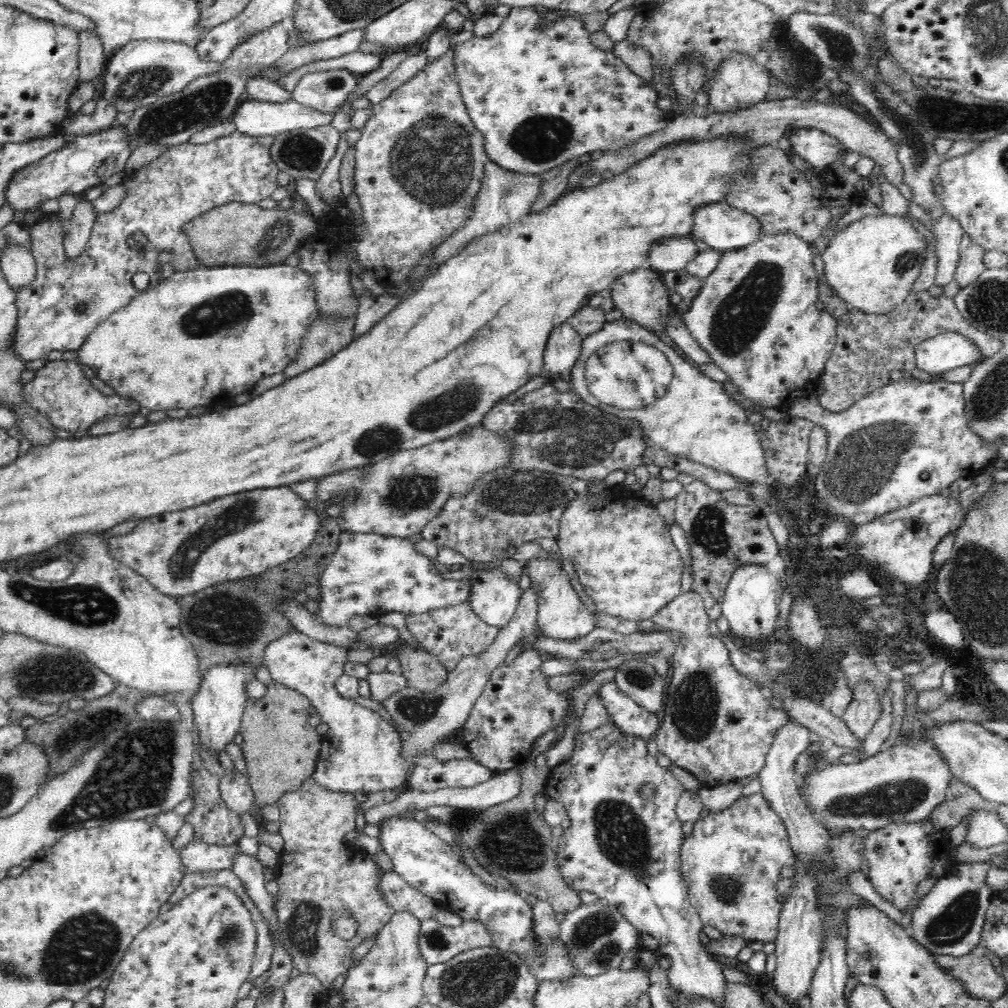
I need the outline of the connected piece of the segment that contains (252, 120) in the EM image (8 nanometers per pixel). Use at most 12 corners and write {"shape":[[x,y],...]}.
{"shape":[[294,99],[242,101],[236,130],[278,136],[332,124],[344,103],[320,112]]}

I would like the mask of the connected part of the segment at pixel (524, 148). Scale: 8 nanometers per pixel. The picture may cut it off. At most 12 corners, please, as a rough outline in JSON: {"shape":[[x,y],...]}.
{"shape":[[568,14],[457,50],[498,165],[538,175],[674,114]]}

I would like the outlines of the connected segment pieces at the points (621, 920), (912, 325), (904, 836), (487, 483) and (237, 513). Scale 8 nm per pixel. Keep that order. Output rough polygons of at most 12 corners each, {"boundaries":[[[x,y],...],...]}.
{"boundaries":[[[604,898],[566,914],[580,974],[619,967],[639,930]],[[910,291],[882,314],[850,308],[820,380],[834,413],[912,372],[915,346],[967,334],[985,357],[1002,340],[955,301]],[[926,818],[864,838],[874,889],[914,912],[922,880],[954,864],[950,839]],[[503,470],[452,498],[419,538],[503,562],[557,539],[568,475]],[[289,486],[141,518],[112,556],[178,600],[317,538]]]}

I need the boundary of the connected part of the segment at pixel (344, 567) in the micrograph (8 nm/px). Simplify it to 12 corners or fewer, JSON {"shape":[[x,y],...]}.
{"shape":[[343,532],[316,617],[406,617],[471,602],[415,539]]}

